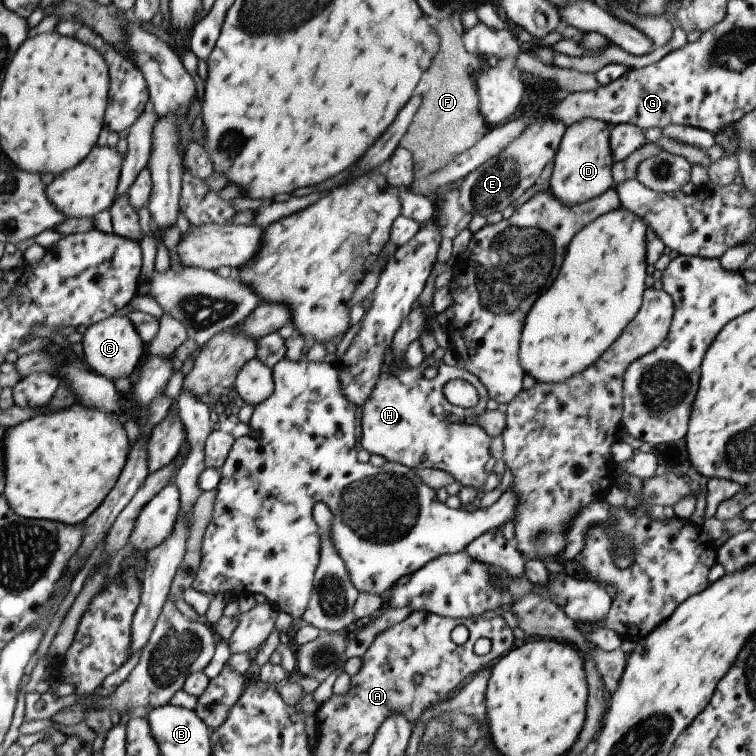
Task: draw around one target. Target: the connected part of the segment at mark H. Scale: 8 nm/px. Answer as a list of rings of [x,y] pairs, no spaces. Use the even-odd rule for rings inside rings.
[[[389,346],[384,350],[381,370],[373,385],[371,394],[369,394],[364,404],[360,406],[362,414],[361,439],[359,440],[359,444],[370,455],[379,454],[386,461],[399,463],[414,470],[417,467],[439,469],[450,474],[462,487],[470,486],[479,490],[479,486],[483,484],[488,474],[483,469],[483,466],[485,466],[485,462],[490,457],[488,448],[491,438],[483,432],[483,429],[480,429],[479,426],[471,422],[471,419],[486,410],[485,402],[487,400],[488,392],[485,390],[485,387],[476,376],[467,372],[462,366],[456,365],[450,367],[445,365],[443,361],[435,360],[432,355],[425,355],[419,366],[409,368],[404,358],[399,364],[394,363],[394,356],[392,355],[391,346]],[[427,366],[435,366],[437,368],[437,375],[432,380],[426,380],[422,375],[423,370]],[[449,379],[460,379],[471,384],[478,393],[477,404],[466,409],[449,404],[449,401],[445,400],[443,393],[444,384]]]

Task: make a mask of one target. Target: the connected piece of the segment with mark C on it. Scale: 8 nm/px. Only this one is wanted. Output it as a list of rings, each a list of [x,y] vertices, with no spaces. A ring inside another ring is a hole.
[[[125,315],[105,317],[89,325],[84,333],[76,338],[82,344],[83,358],[87,368],[111,382],[123,376],[131,378],[145,355],[145,344]]]

